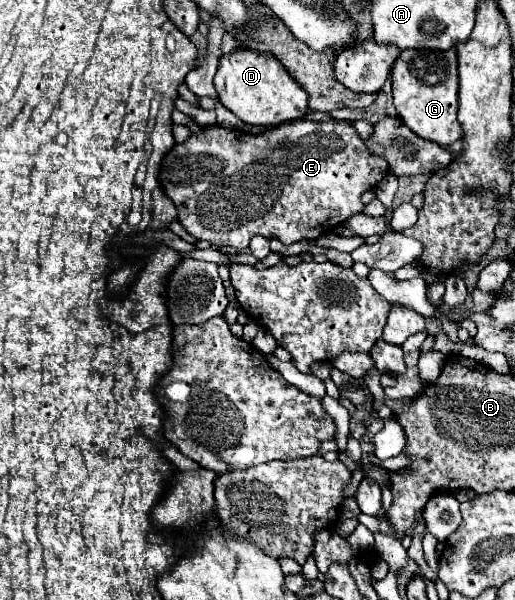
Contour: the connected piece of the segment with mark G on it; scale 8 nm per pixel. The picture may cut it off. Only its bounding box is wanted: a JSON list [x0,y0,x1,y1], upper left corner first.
[392,49,462,145]

